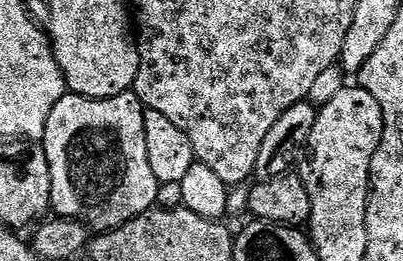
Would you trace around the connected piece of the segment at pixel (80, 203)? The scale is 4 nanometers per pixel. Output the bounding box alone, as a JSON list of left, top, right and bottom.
[43,91,159,231]

